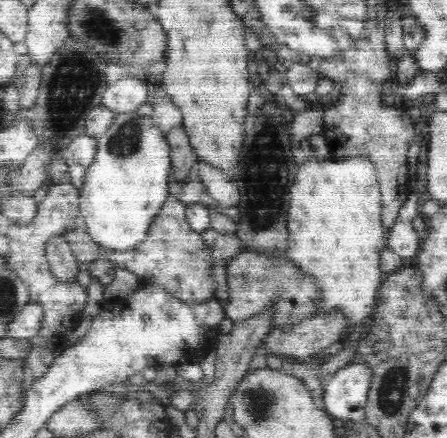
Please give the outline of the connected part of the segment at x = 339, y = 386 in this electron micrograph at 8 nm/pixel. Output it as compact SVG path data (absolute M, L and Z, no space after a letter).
M349 362L326 380L323 407L333 418L362 422L372 379L372 366L364 362Z

